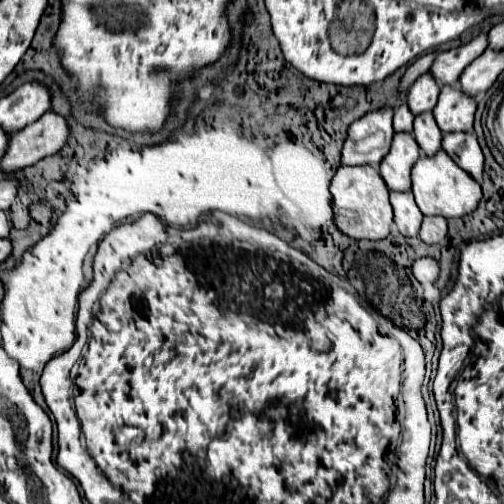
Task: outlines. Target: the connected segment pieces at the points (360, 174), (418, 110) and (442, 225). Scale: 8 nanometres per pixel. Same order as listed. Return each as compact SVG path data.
M342 166L330 184L332 210L336 228L352 240L384 240L392 228L392 206L388 202L388 188L378 170L372 166Z
M422 74L410 88L408 92L408 108L414 116L422 114L422 112L430 112L438 100L438 94L440 94L440 86L428 76L428 74Z
M426 216L420 228L420 240L426 244L440 244L446 238L446 220L442 216Z

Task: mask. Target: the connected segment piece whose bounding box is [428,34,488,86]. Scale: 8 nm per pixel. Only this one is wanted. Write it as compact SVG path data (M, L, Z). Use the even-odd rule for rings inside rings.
M478 34L472 42L464 46L440 52L428 72L436 82L444 86L458 86L458 76L472 60L476 60L486 50L486 44L486 34Z

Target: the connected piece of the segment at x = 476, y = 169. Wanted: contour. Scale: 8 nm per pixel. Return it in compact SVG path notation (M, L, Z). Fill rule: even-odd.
M454 132L454 134L444 134L442 138L442 148L446 150L446 154L470 176L474 176L474 180L482 182L482 174L484 174L484 154L478 146L478 140L474 134L462 134L462 132Z

